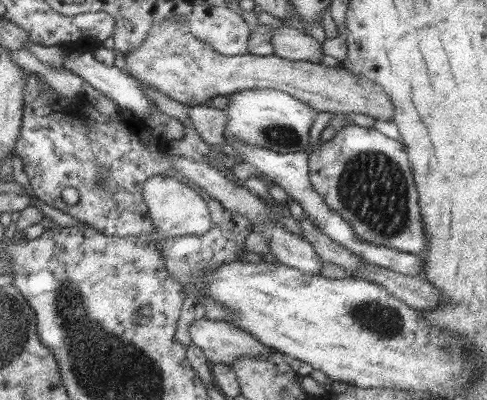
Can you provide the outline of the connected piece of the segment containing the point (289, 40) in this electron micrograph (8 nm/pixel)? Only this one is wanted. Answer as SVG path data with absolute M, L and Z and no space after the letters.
M269 27L269 40L273 44L273 55L290 61L320 62L323 54L321 44L313 37L292 27Z

